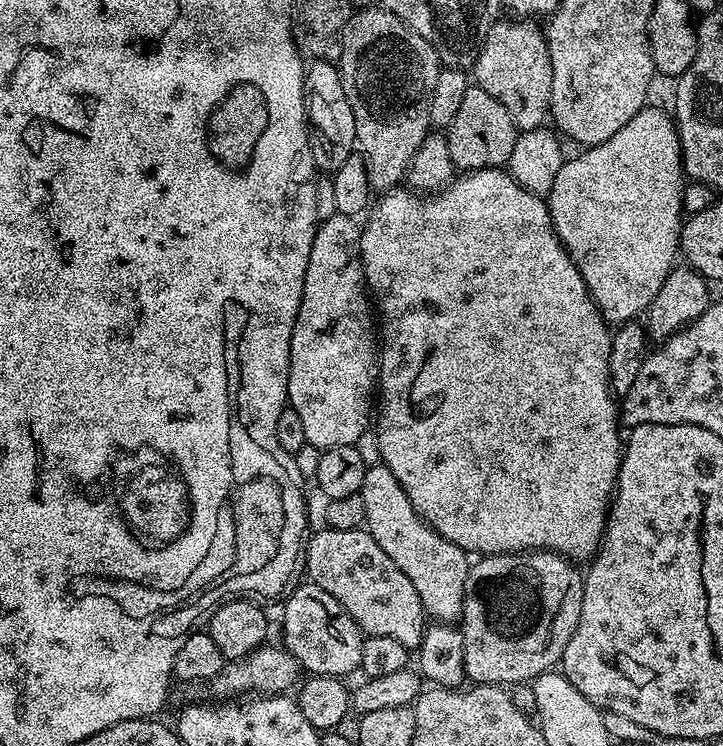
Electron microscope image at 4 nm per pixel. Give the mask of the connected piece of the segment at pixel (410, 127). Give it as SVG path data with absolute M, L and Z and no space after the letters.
M373 6L359 9L349 20L338 67L350 110L354 110L356 144L368 166L368 182L383 194L407 177L418 146L430 134L428 105L442 67L440 57L426 38L405 26L393 12Z

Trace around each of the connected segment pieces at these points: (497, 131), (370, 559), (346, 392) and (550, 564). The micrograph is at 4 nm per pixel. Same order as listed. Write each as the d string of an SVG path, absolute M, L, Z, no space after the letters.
M470 86L466 94L462 94L462 106L458 106L454 122L448 124L446 135L450 158L457 169L504 168L514 150L518 129L498 98L486 94L486 90Z
M324 526L321 529L313 536L311 533L306 544L307 579L338 598L365 636L394 638L410 650L419 649L426 631L426 613L410 578L390 562L386 550L364 528L334 530Z
M339 214L323 221L314 234L314 246L310 246L310 266L306 266L306 282L302 286L302 306L298 306L298 318L294 322L294 334L290 338L290 374L288 375L288 404L302 418L302 427L306 429L306 438L321 450L325 448L341 448L356 446L361 442L360 435L369 431L368 415L374 412L374 393L378 388L378 332L374 327L374 312L370 307L370 296L364 283L364 267L360 261L360 229L361 225L353 217Z
M543 550L486 556L477 561L468 569L460 619L465 675L476 684L516 686L551 671L563 659L581 616L584 576L578 572L579 567L567 557Z

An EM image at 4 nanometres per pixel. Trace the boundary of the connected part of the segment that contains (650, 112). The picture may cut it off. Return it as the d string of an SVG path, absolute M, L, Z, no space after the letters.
M645 106L614 138L606 138L606 142L594 144L583 149L581 156L565 159L562 170L558 170L558 178L554 178L554 186L546 197L546 203L550 214L552 215L552 224L556 228L558 238L563 242L564 248L572 256L572 261L578 266L582 278L588 287L588 293L591 294L594 303L600 307L600 313L609 325L619 326L643 317L648 311L650 302L658 290L662 290L662 282L670 274L670 270L677 263L680 249L680 234L682 227L682 217L685 215L683 206L683 192L686 185L684 175L684 165L680 162L680 135L676 132L676 121L671 115L668 116L660 108Z

